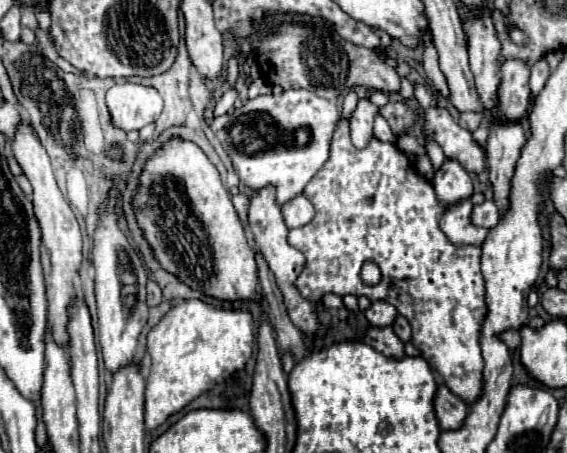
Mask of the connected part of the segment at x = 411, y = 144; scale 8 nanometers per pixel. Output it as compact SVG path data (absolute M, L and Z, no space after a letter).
M404 134L404 136L400 136L397 140L397 147L400 150L404 150L404 152L414 152L414 154L424 155L426 153L425 147L416 140L416 138L412 138L412 136L408 136L408 134Z

